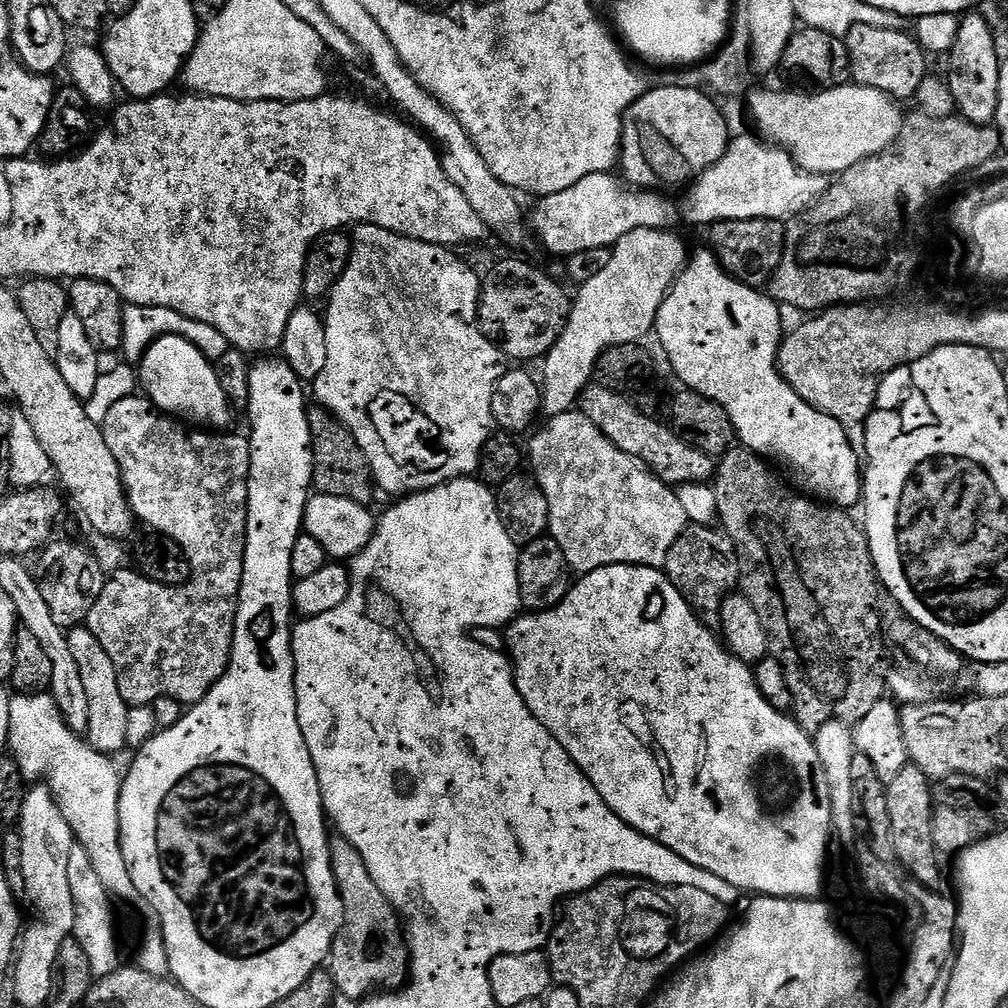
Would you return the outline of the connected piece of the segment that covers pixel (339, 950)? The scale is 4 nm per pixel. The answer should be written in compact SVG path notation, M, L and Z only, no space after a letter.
M343 838L333 839L330 847L334 882L344 907L344 925L332 943L330 971L337 993L348 1000L360 1002L373 994L399 989L409 979L408 942L400 913L388 901L386 894L378 890L358 850L354 850L352 843Z

